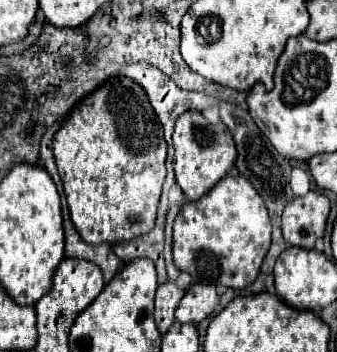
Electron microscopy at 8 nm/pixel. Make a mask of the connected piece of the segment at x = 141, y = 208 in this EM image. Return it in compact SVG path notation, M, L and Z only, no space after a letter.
M109 78L93 90L57 130L53 138L53 152L63 182L63 192L71 212L71 220L87 244L119 244L147 234L155 226L161 186L165 180L167 144L163 126L147 102L145 90L131 78Z

